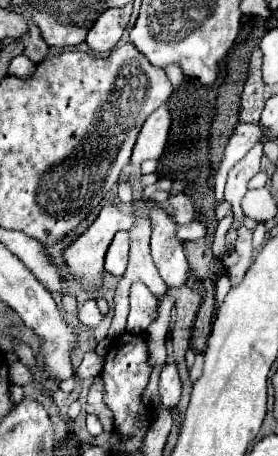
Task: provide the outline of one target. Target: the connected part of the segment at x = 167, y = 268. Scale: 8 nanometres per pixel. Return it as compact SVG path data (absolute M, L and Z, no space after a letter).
M148 201L148 205L152 207L152 259L168 287L180 289L188 281L190 263L184 255L182 243L174 235L176 223L164 211L156 209L152 201Z

